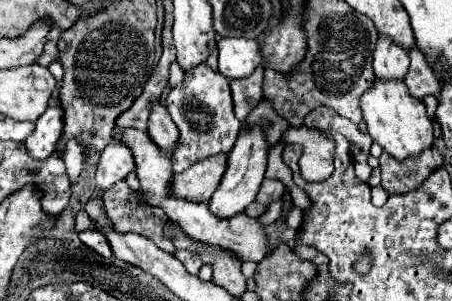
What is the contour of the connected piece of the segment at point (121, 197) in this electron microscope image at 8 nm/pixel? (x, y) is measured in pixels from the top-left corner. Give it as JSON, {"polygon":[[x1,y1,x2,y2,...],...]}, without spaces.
{"polygon":[[125,180,111,186,103,196,105,212,113,222,117,232,135,232,149,238,155,246,165,252,173,252,173,242,169,242,159,230,157,220,169,220,159,206,145,206,137,202,137,192,133,192]]}

